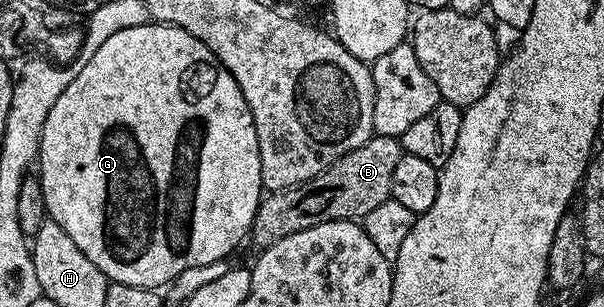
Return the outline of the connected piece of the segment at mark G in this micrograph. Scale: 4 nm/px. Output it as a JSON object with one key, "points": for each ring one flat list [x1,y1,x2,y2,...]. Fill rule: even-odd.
{"points":[[161,24,124,28,100,44,92,60,84,64,80,76,76,76,76,80,72,80,72,84,60,92,60,100,52,104,52,112,48,112,48,120,44,120,36,166,42,169,40,181,49,221,60,224,60,228,72,236,76,248,80,248,80,252,84,252,84,256,88,256,88,260,92,260,92,264,96,264,96,268,100,268,100,272,104,272,110,282,133,286,162,288,180,276,184,268,196,268,200,264,229,259,229,254,242,241,247,241,256,208,264,197,256,128,252,112,236,80,218,63,217,56,207,46,200,44,200,40,196,40,196,36,175,26]]}

